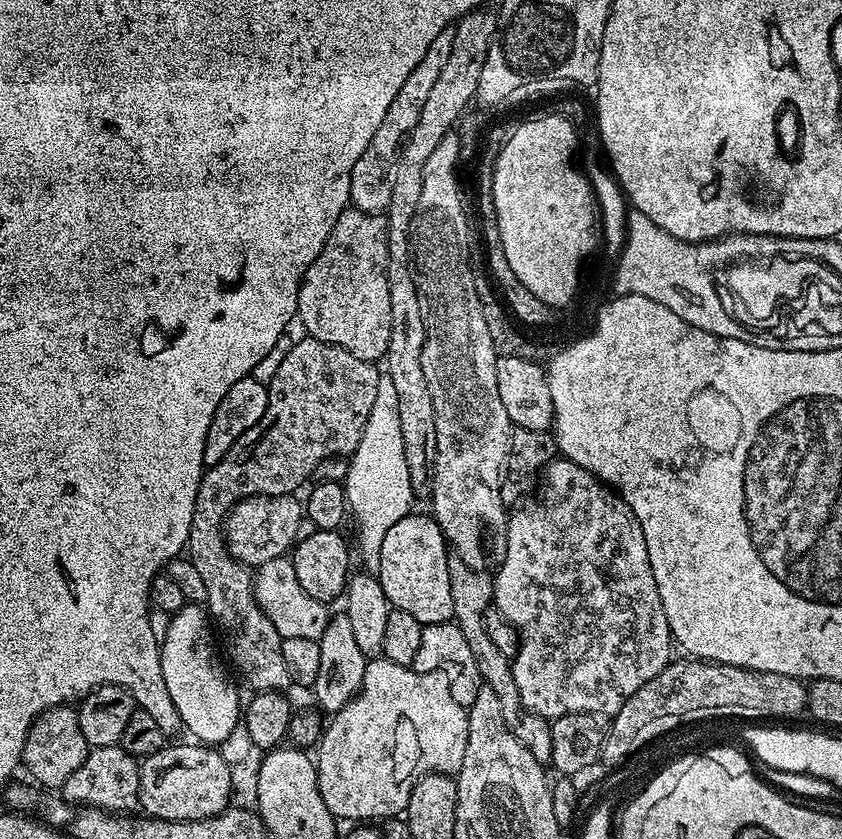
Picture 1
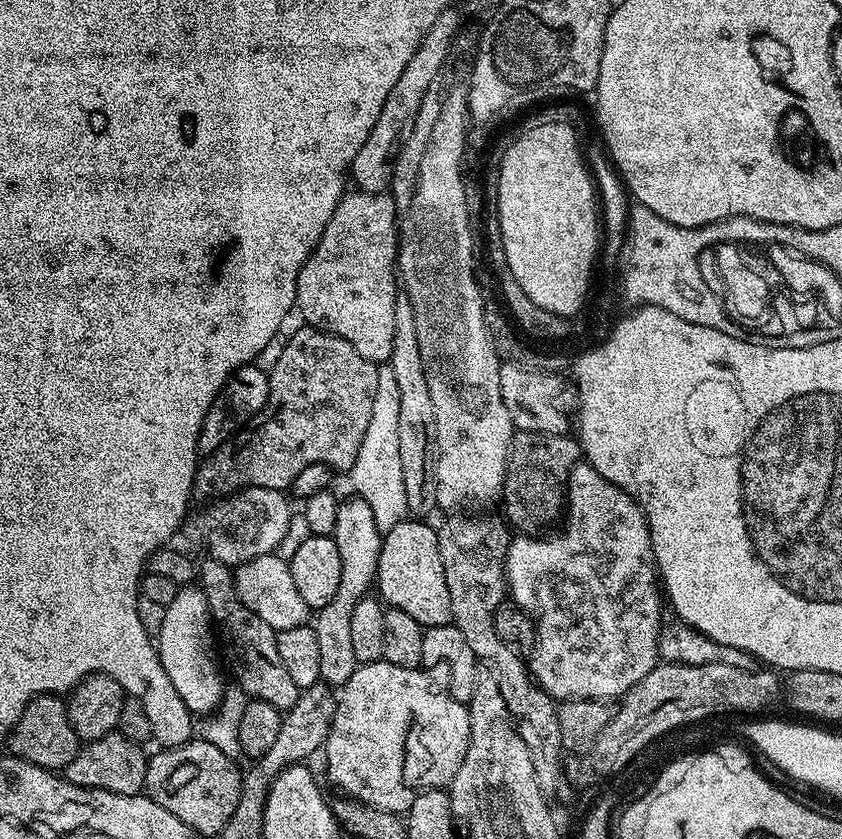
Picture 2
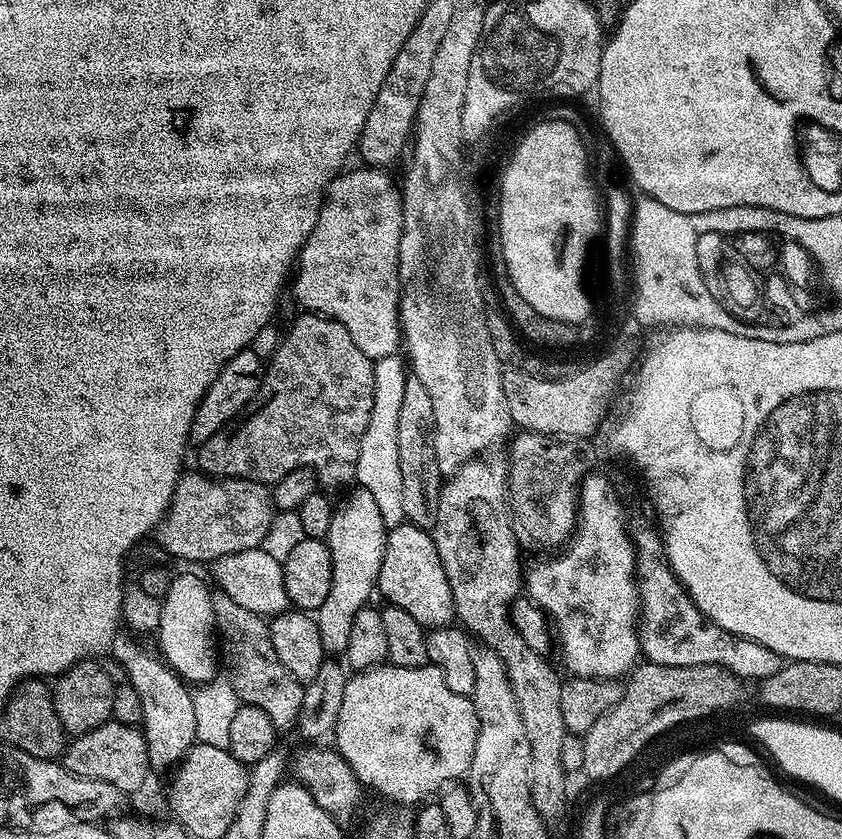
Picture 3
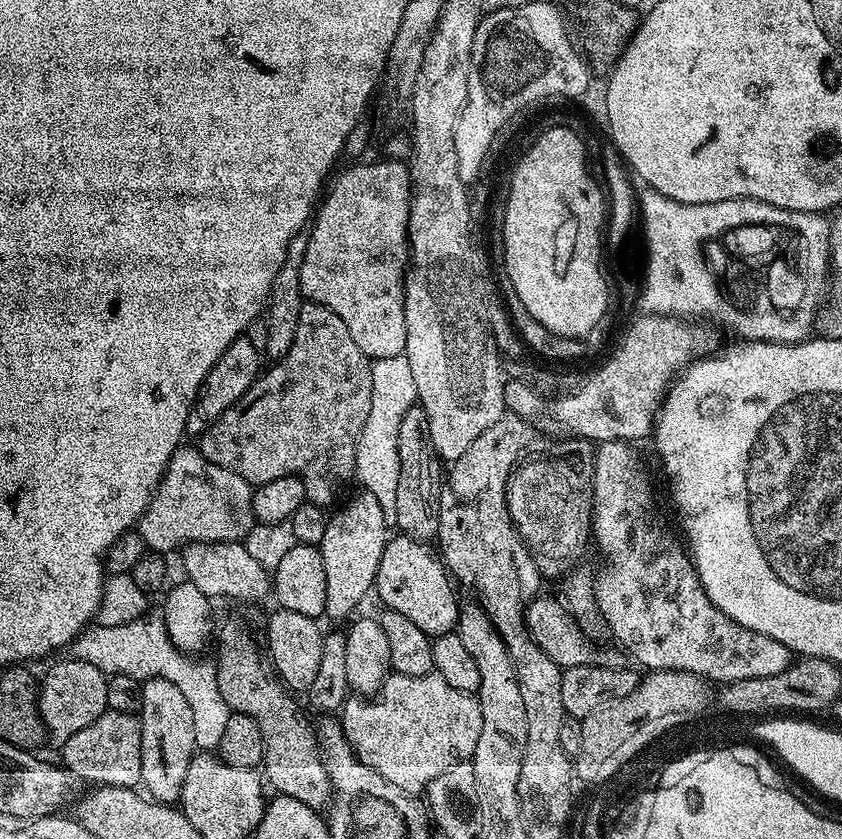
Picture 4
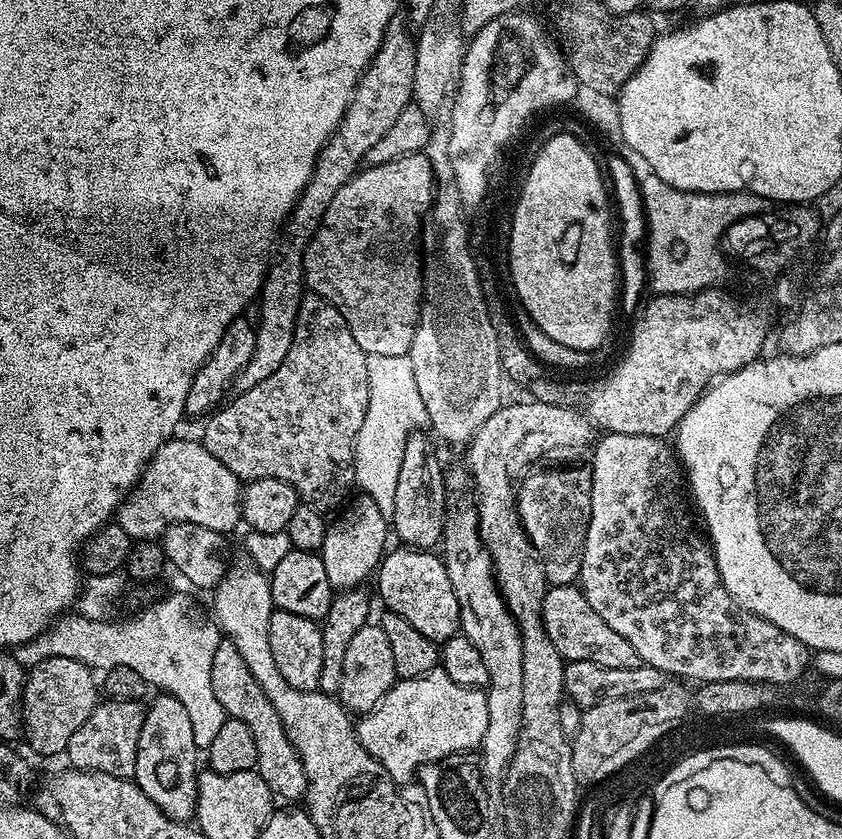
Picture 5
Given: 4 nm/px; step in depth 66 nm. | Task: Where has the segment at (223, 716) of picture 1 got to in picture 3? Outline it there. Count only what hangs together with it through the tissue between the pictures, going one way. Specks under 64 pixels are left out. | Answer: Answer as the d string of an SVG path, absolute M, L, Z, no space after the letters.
M192 572L173 575L170 590L166 590L164 599L160 601L159 655L181 680L192 686L206 684L218 676L218 633L212 605L213 589L205 580Z

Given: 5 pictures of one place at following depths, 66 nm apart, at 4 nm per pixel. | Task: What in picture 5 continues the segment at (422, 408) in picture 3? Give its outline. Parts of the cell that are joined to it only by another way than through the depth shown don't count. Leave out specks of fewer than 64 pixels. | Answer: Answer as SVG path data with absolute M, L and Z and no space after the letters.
M423 431L413 432L406 442L406 454L402 454L402 470L398 470L398 487L394 493L394 514L390 528L401 545L409 548L432 550L441 543L444 534L444 492L446 472L440 469L440 460Z

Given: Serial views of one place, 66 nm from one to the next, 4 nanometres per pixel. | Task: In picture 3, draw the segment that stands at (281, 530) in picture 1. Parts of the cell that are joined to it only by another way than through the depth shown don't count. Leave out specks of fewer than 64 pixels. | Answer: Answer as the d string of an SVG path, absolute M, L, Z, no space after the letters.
M199 470L185 471L176 483L172 501L160 527L154 536L159 544L165 548L169 557L180 560L205 560L211 562L222 558L226 554L238 554L242 550L259 548L265 543L268 531L272 528L272 512L274 505L272 494L267 484L260 484L257 480L230 480L227 478L213 478L205 476Z

